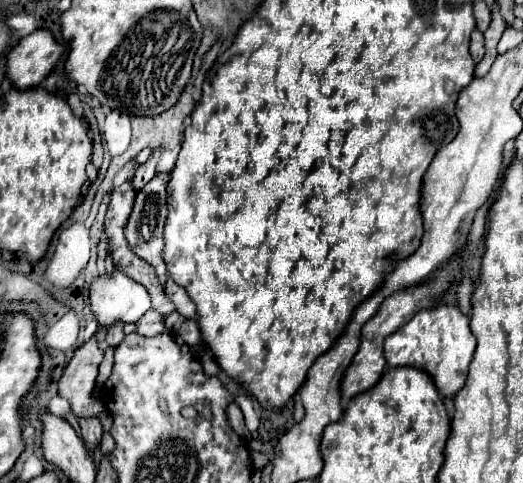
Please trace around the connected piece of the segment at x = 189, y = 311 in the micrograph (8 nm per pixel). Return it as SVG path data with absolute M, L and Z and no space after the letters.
M167 276L167 282L165 282L165 294L173 300L173 304L177 306L177 312L187 316L187 318L197 318L197 310L193 306L193 300L189 298L187 290L185 288L179 288L169 276Z

